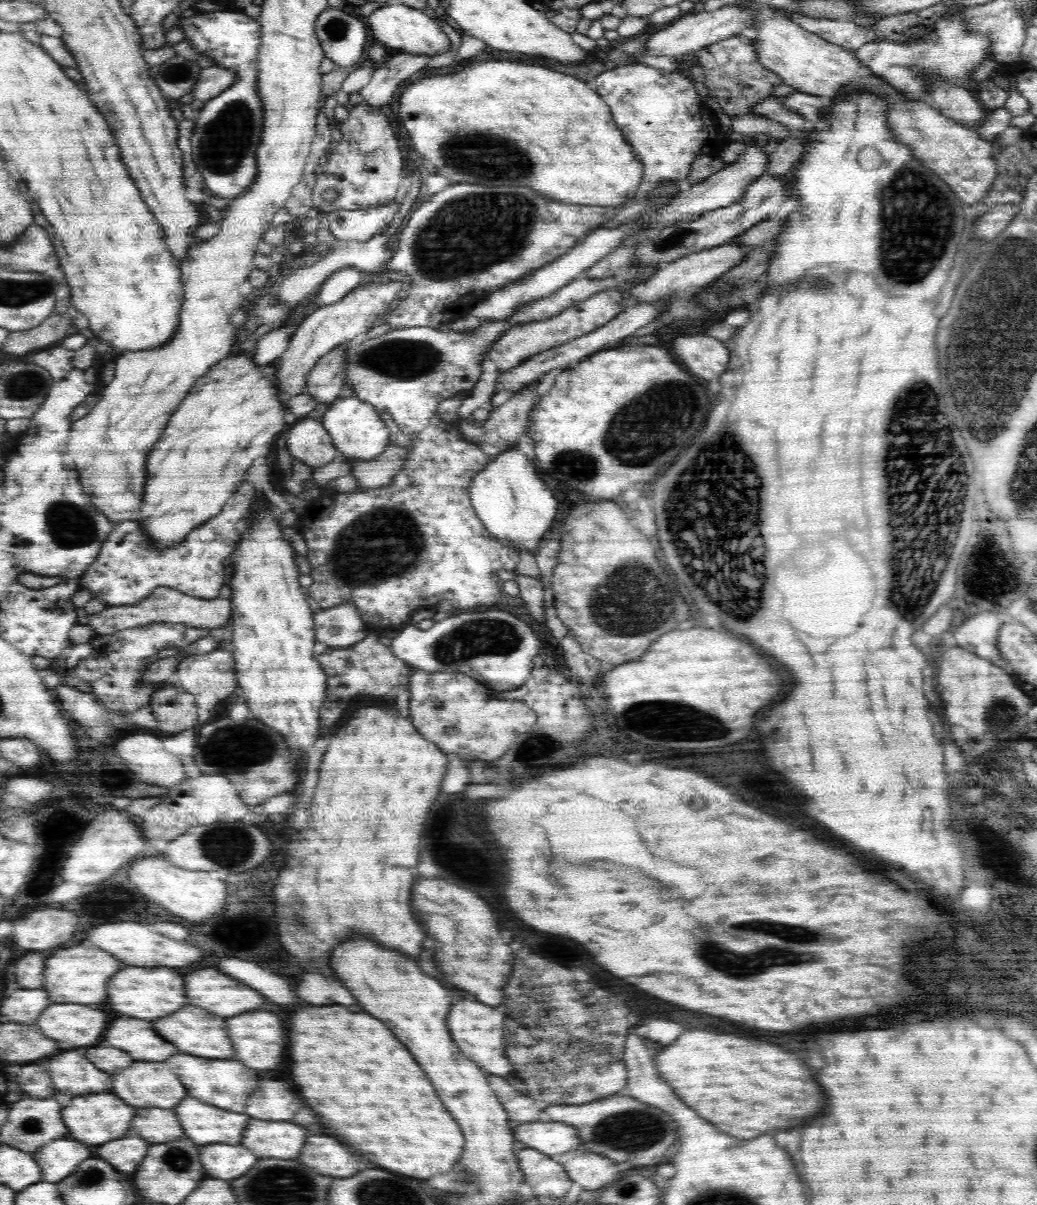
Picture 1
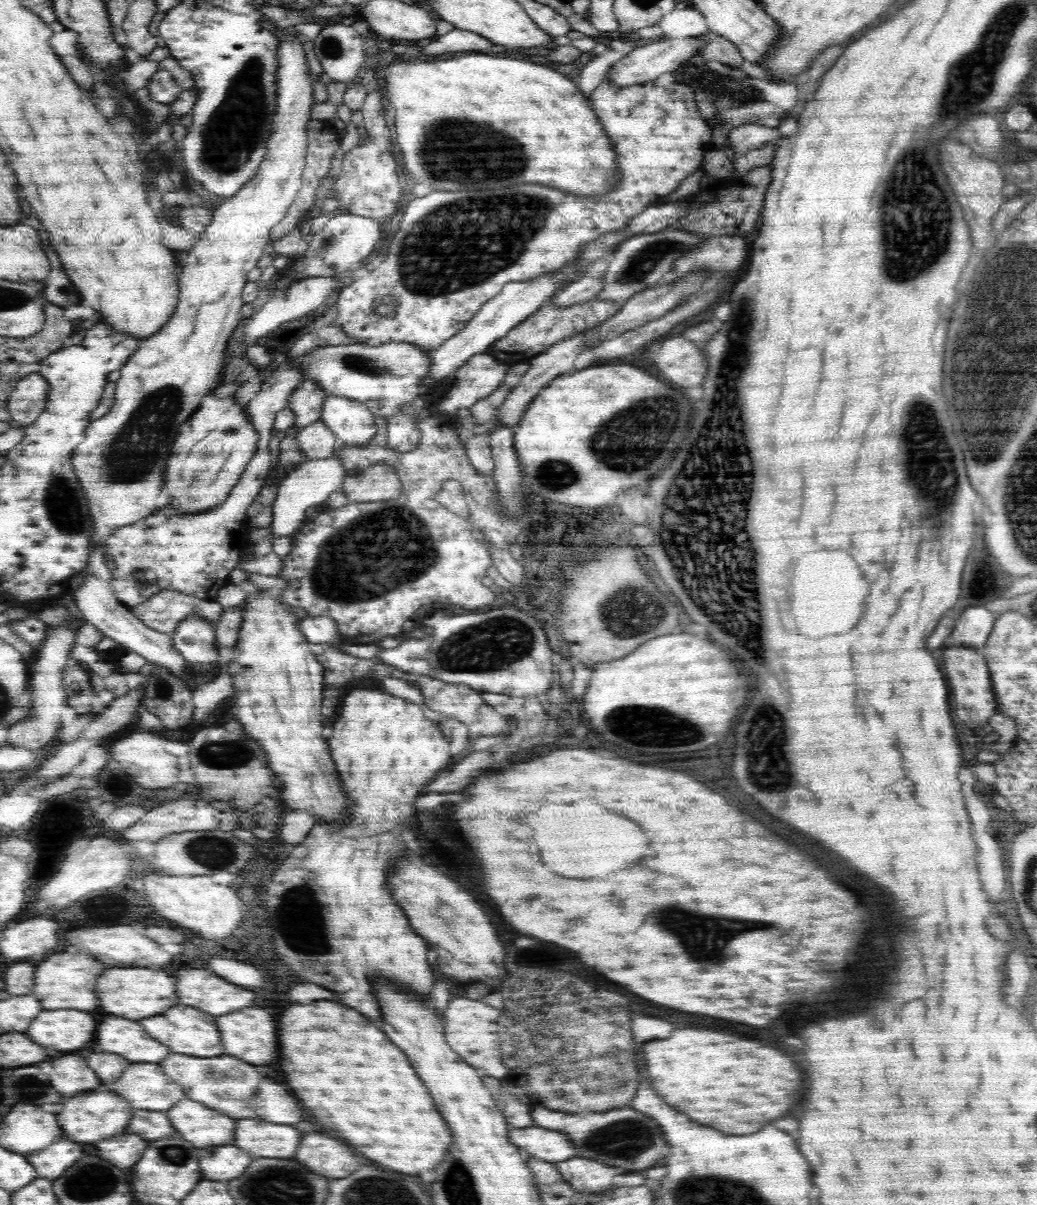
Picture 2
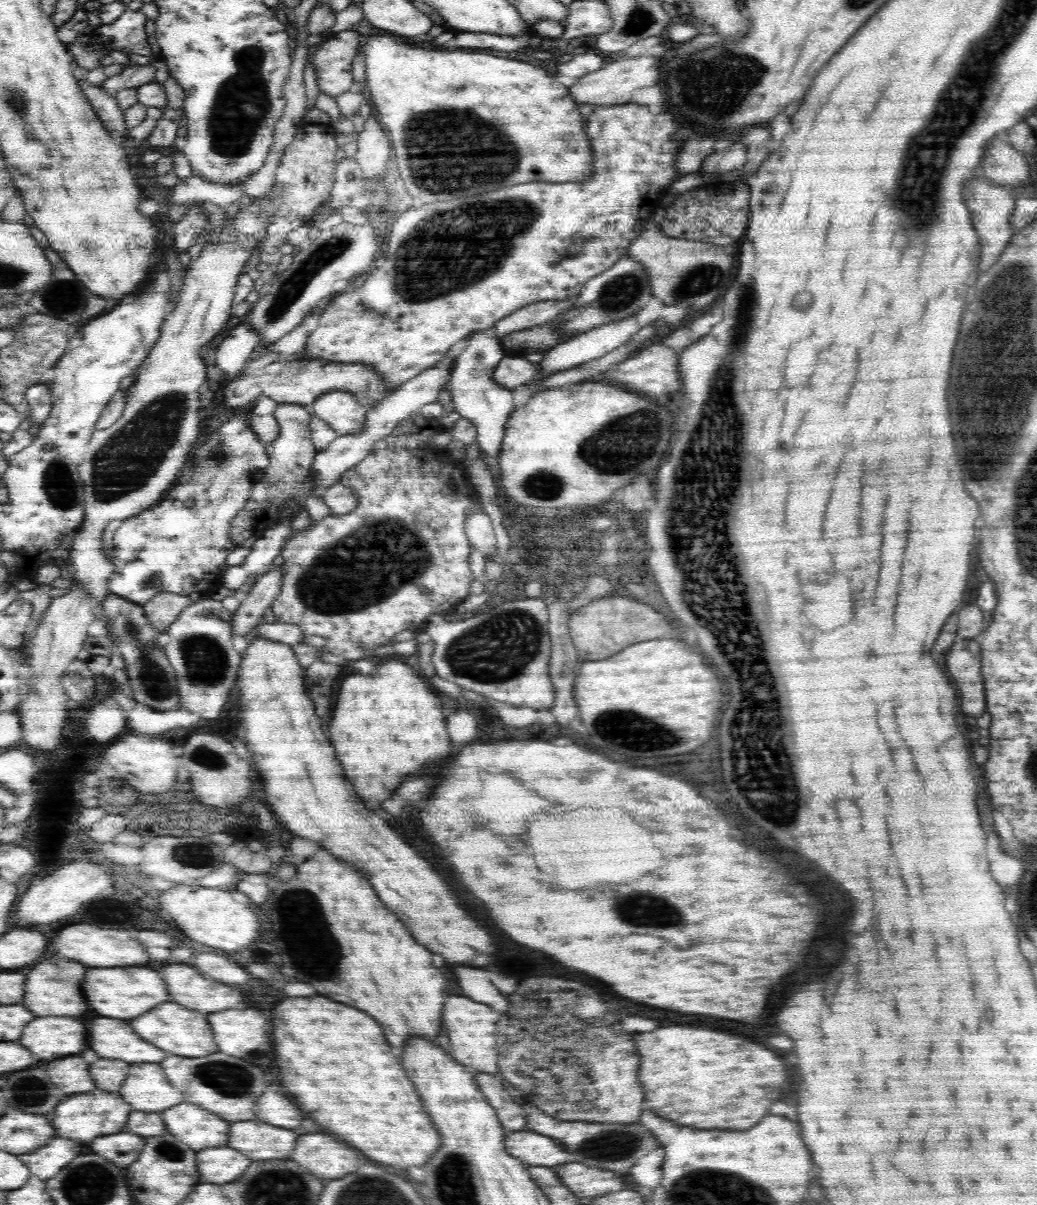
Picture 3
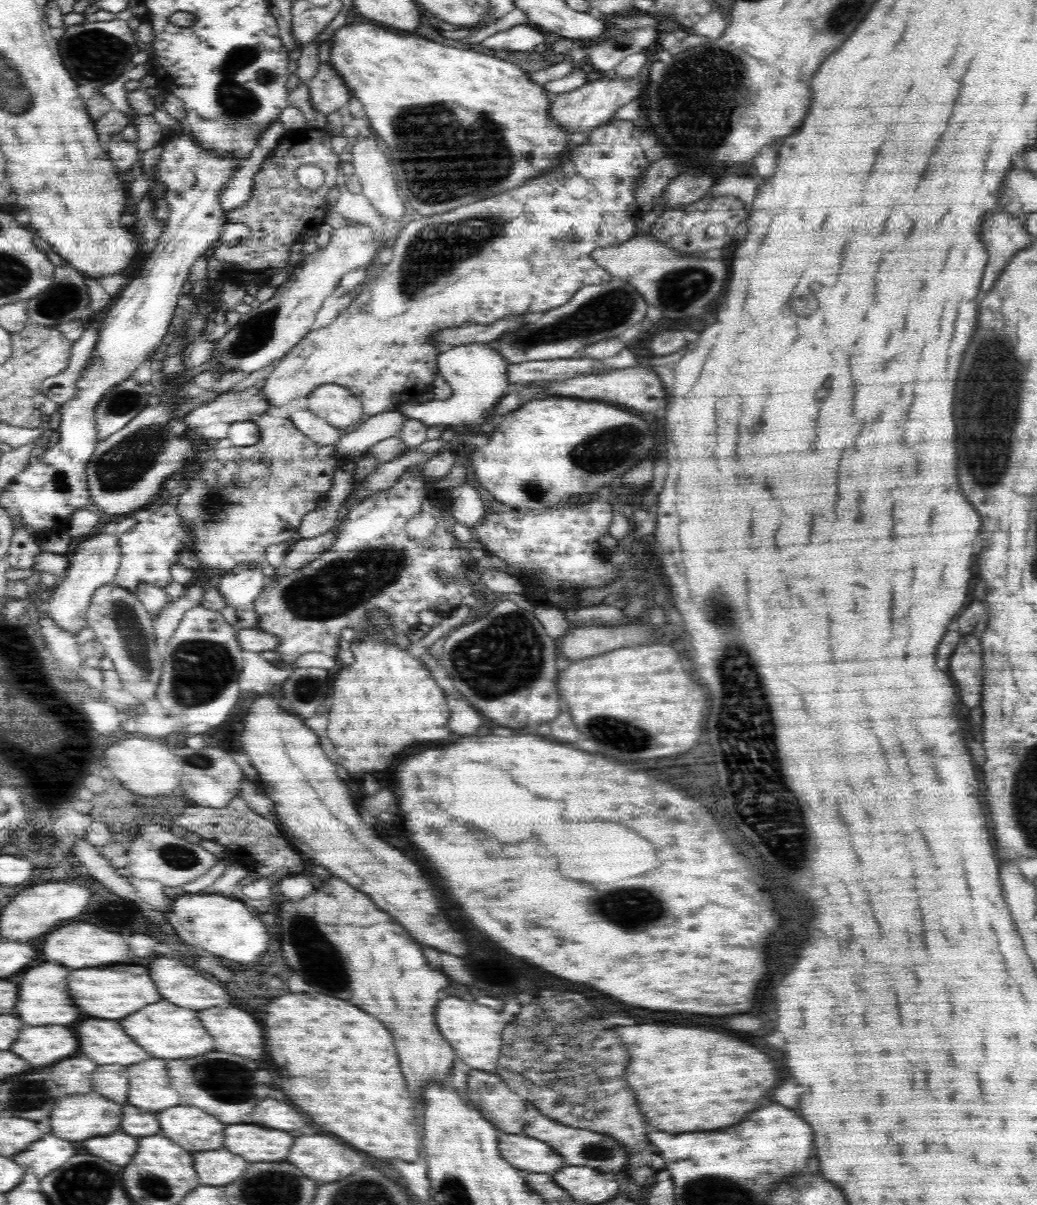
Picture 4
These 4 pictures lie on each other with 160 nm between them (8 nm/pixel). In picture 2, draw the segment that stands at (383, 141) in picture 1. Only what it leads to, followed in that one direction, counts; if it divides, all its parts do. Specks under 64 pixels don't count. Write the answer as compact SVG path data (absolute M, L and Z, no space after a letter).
M364 128L359 130L358 135L360 142L356 148L345 153L339 177L334 181L333 189L327 192L327 198L339 202L339 211L363 218L382 221L384 217L397 217L399 211L396 202L400 198L400 182L392 151L388 148L386 151L379 150L374 141L366 136Z

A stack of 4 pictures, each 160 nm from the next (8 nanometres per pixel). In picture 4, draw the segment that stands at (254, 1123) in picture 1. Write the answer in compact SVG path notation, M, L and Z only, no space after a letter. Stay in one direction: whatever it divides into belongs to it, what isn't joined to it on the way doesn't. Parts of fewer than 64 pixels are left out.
M254 1124L226 1126L224 1148L244 1156L250 1162L286 1160L294 1138L284 1130L260 1128Z

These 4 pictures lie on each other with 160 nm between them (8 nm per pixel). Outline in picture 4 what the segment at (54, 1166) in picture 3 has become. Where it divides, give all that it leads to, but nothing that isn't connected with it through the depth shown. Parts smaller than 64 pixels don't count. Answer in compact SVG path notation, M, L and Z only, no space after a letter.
M46 1134L42 1140L34 1142L28 1146L28 1150L16 1154L12 1159L16 1164L26 1166L26 1170L30 1170L34 1176L42 1178L72 1158L76 1150L78 1148L72 1142Z

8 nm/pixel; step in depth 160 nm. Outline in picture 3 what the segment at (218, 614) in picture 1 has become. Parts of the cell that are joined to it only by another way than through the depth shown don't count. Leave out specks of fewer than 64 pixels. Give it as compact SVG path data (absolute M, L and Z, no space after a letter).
M161 592L155 594L146 604L143 604L143 607L152 626L163 635L164 630L178 618L184 608L190 606L190 603L192 600L187 595Z

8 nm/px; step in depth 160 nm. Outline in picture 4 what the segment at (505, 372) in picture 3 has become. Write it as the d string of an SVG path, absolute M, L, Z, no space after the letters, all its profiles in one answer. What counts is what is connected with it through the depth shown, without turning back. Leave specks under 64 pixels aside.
M582 357L532 360L510 364L506 368L506 373L508 373L508 381L515 388L522 383L564 381L586 376L586 374L604 374L608 370L611 368L604 365L603 361Z

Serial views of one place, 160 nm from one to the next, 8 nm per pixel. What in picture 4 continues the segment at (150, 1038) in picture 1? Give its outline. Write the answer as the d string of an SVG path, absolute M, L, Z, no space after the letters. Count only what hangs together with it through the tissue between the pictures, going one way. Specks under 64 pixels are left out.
M92 1018L76 1026L80 1050L96 1064L136 1064L148 1060L148 1052L142 1050L116 1020Z

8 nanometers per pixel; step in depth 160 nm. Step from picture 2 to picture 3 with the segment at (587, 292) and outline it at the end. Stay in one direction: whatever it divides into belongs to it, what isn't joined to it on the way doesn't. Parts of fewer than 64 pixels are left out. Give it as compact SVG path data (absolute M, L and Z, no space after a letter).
M575 297L566 300L544 300L515 310L512 314L500 319L491 334L500 339L512 332L527 330L550 320L557 319L575 303Z

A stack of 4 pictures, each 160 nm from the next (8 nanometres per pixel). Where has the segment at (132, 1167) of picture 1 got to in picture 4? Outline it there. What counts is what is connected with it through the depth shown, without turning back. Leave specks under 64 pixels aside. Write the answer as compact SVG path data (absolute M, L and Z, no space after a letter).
M110 1134L110 1136L84 1140L82 1144L84 1144L84 1150L88 1150L90 1154L96 1154L118 1166L126 1166L128 1162L132 1162L136 1154L138 1140L128 1134Z

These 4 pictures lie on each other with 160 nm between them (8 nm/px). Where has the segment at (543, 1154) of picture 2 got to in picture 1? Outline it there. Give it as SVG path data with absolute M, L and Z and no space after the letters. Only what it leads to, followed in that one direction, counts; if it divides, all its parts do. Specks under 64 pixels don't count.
M545 1118L536 1122L520 1123L513 1132L526 1147L536 1148L540 1153L550 1157L568 1150L576 1150L580 1144L578 1130L574 1126Z

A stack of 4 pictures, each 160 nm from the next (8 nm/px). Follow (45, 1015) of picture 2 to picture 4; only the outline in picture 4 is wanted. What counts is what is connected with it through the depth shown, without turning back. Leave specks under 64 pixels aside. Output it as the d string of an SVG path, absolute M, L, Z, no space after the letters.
M26 1026L9 1048L10 1052L28 1060L34 1068L58 1062L76 1050L78 1040L66 1026Z

